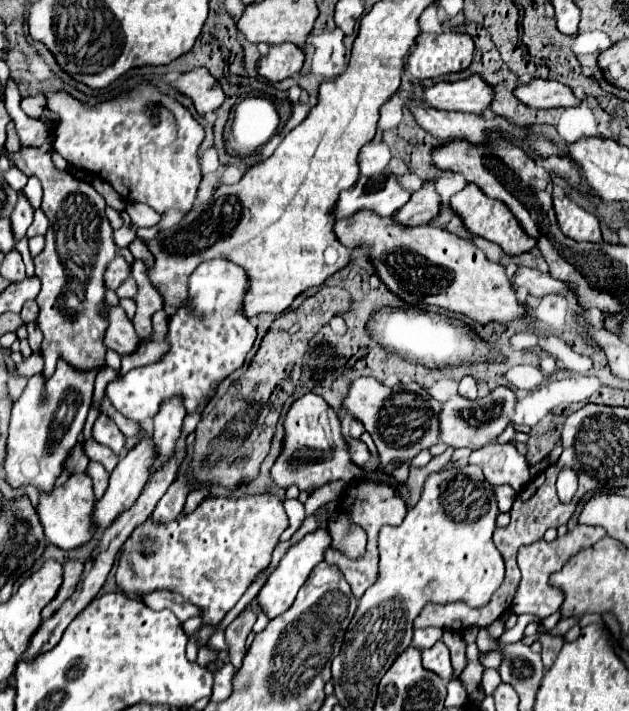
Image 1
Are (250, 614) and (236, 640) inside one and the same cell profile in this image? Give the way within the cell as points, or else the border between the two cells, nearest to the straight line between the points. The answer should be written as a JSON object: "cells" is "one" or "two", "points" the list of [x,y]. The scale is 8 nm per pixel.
{"cells":"one","points":[[245,628]]}

